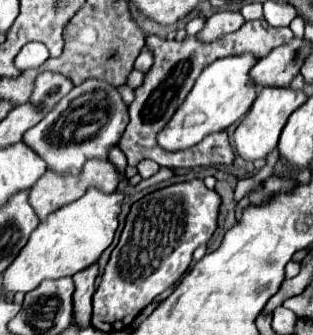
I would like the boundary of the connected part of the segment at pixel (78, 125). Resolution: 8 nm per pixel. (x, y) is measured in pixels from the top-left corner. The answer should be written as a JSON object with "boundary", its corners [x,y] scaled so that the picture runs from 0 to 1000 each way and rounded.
{"boundary":[[[281,236],[236,260],[166,343],[147,343],[115,379],[77,397],[70,421],[147,481],[160,510],[179,510],[185,522],[249,522],[275,481],[345,469],[345,451],[377,427],[403,373],[409,319],[371,260],[313,236]]]}

